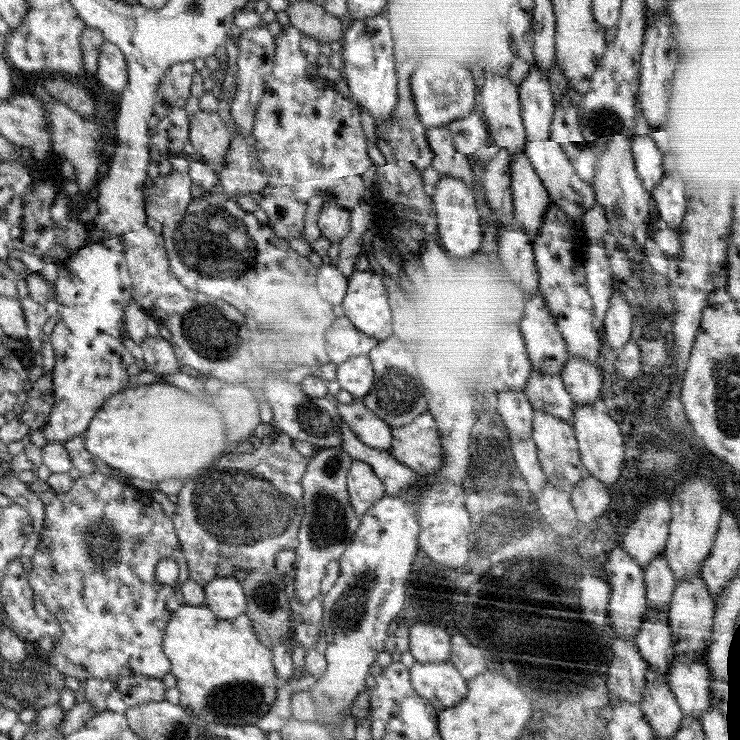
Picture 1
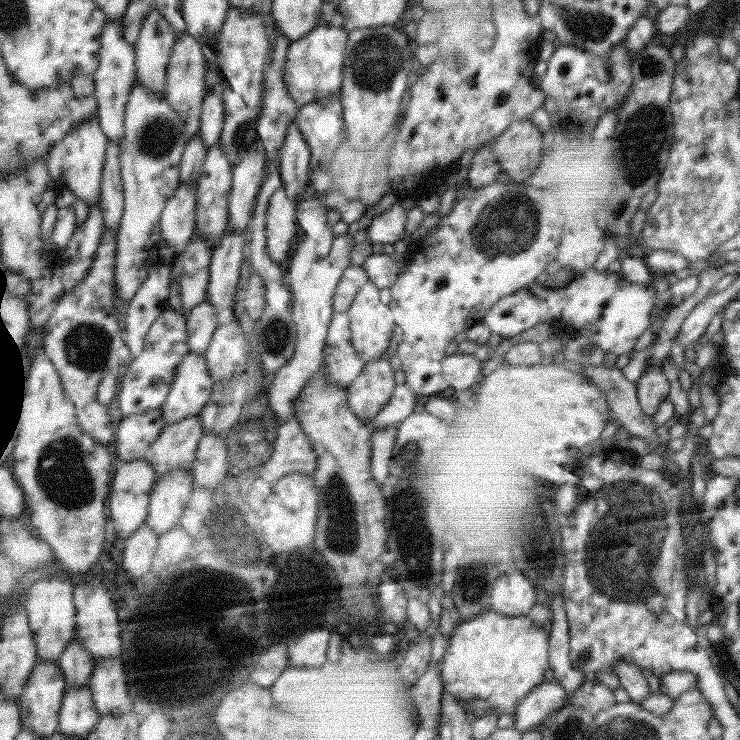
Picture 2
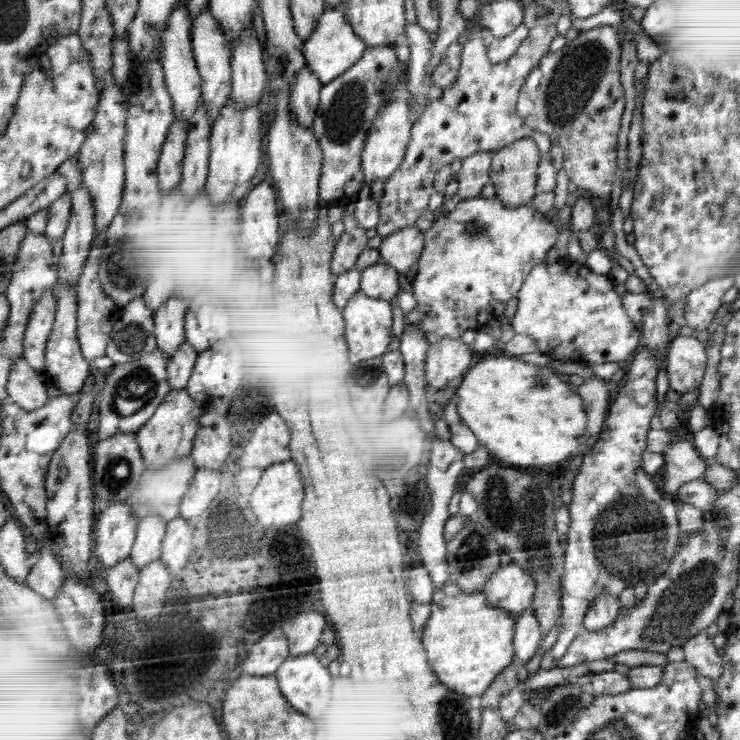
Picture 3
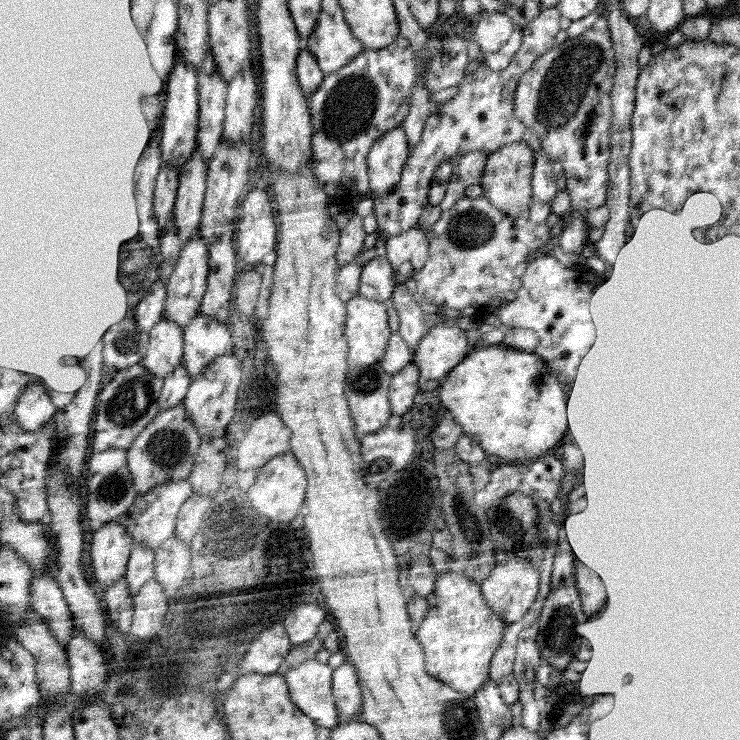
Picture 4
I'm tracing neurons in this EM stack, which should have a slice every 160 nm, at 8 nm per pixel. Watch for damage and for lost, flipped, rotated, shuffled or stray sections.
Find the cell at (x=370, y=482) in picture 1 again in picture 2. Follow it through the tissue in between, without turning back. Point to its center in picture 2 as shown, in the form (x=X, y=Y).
(x=383, y=440)

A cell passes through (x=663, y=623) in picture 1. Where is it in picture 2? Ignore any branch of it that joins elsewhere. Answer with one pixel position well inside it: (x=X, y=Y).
(x=77, y=716)

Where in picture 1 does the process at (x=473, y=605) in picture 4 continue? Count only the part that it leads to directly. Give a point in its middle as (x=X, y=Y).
(x=227, y=678)

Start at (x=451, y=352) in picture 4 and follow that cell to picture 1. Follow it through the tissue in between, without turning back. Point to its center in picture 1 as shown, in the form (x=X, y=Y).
(x=239, y=408)

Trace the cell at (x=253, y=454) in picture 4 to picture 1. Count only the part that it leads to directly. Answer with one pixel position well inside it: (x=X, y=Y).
(x=416, y=446)

